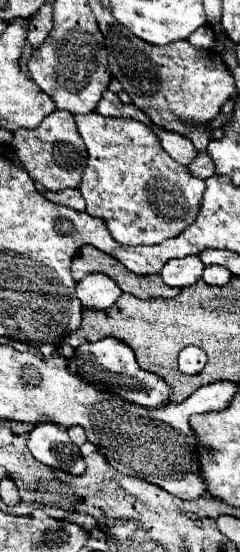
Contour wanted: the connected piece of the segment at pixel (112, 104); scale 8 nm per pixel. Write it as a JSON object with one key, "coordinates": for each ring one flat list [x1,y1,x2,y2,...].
{"coordinates":[[107,90,103,94,103,98,99,100,101,104,97,104,97,112,101,112,103,116,117,116,117,118,135,118,143,124,151,124,149,118,133,104,123,104,117,94,113,94,111,90]]}

